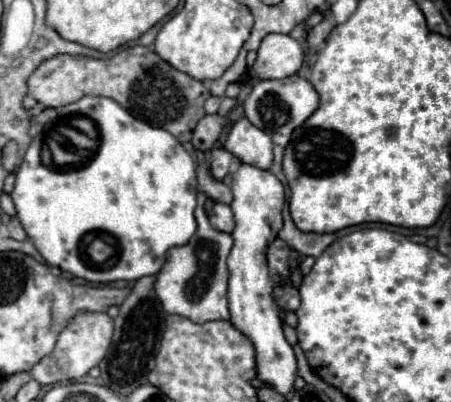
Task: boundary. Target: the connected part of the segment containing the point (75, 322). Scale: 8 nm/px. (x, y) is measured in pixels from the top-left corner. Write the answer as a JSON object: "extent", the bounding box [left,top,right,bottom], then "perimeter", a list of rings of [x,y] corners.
{"extent":[30,312,114,386],"perimeter":[[[78,312],[70,324],[60,332],[56,348],[52,354],[44,356],[40,362],[36,362],[30,370],[30,376],[38,380],[42,386],[46,384],[62,384],[70,380],[78,380],[84,374],[88,374],[94,366],[98,366],[112,340],[112,324],[114,320],[106,312]]]}

